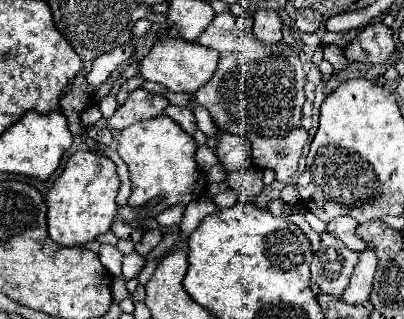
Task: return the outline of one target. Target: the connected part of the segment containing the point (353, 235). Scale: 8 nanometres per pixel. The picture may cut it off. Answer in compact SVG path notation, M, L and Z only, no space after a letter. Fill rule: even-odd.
M336 217L326 227L326 231L332 233L334 237L342 239L346 243L346 247L350 247L356 253L362 253L366 249L366 243L364 243L364 239L360 239L356 229L358 229L358 223L352 217Z

